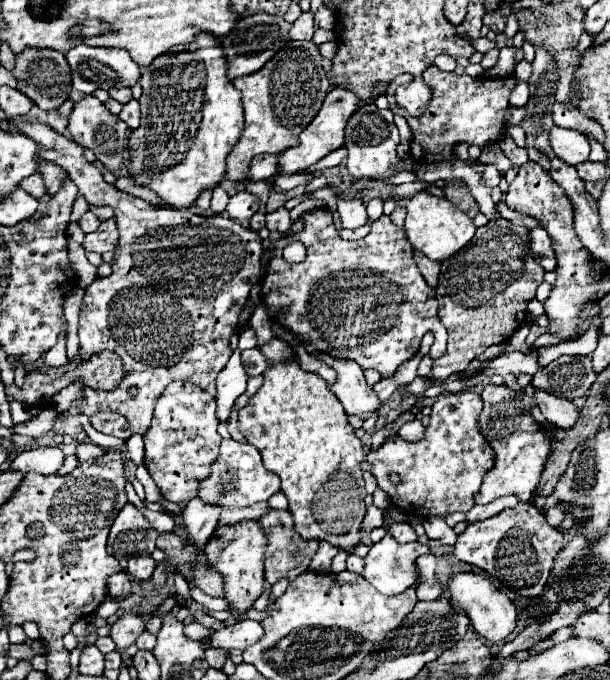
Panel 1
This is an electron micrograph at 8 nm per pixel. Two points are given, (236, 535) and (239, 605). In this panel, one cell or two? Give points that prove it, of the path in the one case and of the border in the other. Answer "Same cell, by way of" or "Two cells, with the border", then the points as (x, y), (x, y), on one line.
Same cell, by way of (245, 538), (235, 584)

